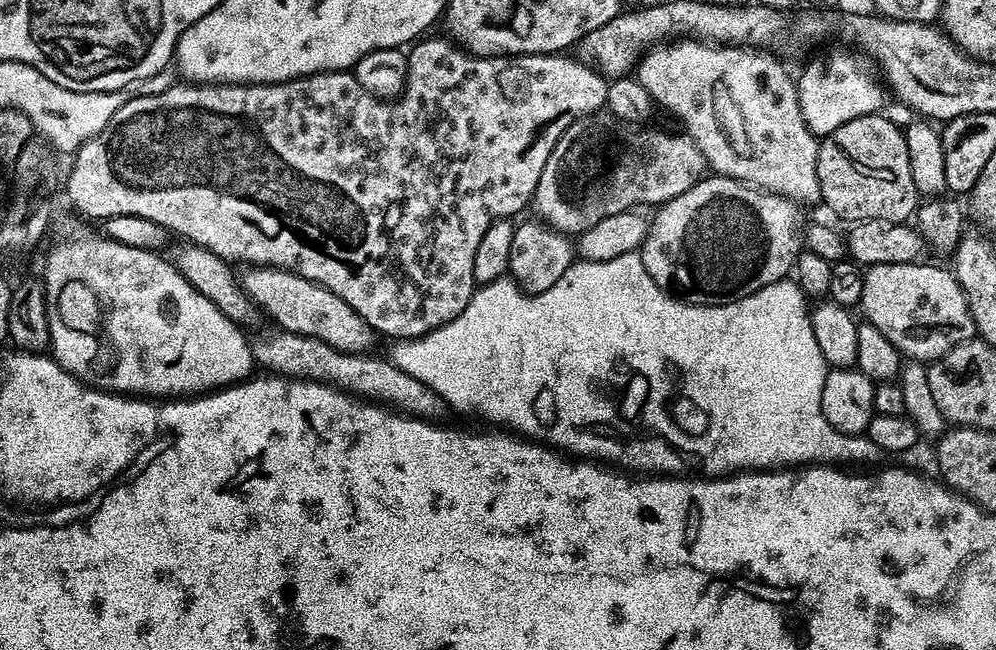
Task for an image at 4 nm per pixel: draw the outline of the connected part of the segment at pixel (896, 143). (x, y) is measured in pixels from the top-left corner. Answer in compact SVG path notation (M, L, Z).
M884 114L875 116L863 116L862 118L854 118L854 122L846 122L846 126L840 126L838 130L831 135L823 137L820 140L820 149L818 150L818 158L816 159L816 169L818 170L818 182L820 183L819 199L824 200L824 204L836 216L841 216L847 222L859 222L862 220L885 220L886 222L894 222L895 224L903 224L911 221L915 217L918 207L918 193L914 186L914 174L910 174L910 150L906 150L906 138L902 131L901 125L896 125L894 121L887 120Z

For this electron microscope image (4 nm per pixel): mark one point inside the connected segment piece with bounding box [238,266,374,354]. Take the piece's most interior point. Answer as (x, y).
(296, 304)

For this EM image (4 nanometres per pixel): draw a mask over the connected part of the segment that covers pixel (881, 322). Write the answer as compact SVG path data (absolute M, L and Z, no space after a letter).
M890 262L871 265L863 273L864 285L859 302L859 307L864 308L863 319L878 326L878 330L882 330L886 338L890 338L892 345L912 362L941 360L951 348L965 344L977 335L967 296L956 280L955 271L951 267L939 268L936 264L924 263Z

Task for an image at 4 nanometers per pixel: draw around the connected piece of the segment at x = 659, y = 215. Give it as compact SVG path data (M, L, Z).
M705 175L686 194L659 205L655 212L644 245L638 249L646 274L664 291L690 304L733 304L746 298L767 284L785 279L795 269L796 255L802 250L806 219L801 205L725 176Z

